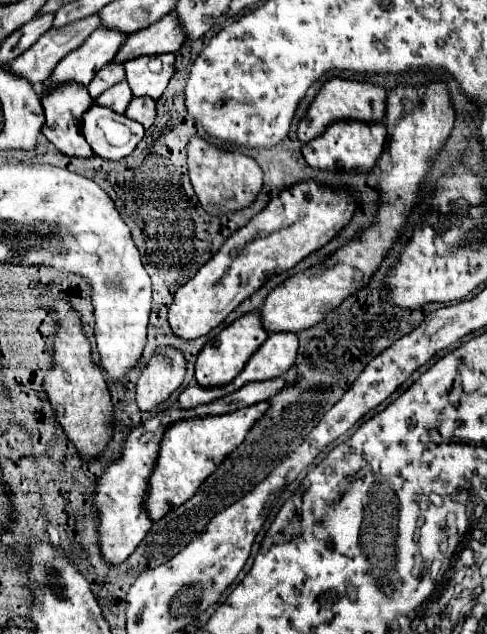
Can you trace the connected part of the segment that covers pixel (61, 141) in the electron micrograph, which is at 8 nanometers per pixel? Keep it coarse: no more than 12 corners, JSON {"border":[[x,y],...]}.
{"border":[[76,83],[42,95],[42,133],[68,157],[94,157],[80,129],[92,107]]}

